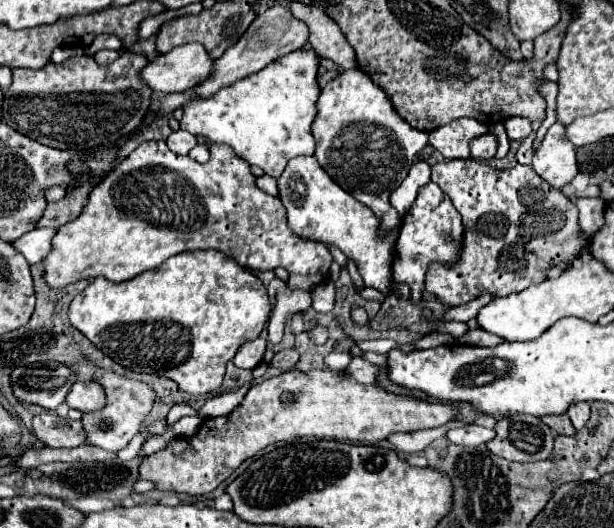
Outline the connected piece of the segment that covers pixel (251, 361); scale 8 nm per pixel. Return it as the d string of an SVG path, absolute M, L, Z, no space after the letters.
M257 338L257 340L251 340L251 342L245 342L239 352L235 354L233 358L233 364L239 366L239 368L255 368L261 360L263 360L263 352L267 348L267 342L263 338Z

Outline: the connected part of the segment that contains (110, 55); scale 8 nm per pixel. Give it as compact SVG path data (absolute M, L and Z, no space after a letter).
M99 50L99 52L95 52L95 62L97 64L111 64L113 60L117 60L121 56L121 52L115 52L115 50Z

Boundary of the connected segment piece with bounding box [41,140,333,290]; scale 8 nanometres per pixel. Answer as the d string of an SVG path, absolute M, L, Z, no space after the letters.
M143 142L137 150L133 150L121 164L119 168L115 166L89 194L89 200L83 208L83 212L67 222L65 226L61 226L57 230L57 234L53 236L51 240L51 252L41 260L41 266L43 266L43 276L45 276L45 282L49 284L49 288L65 288L69 284L75 284L79 280L89 280L89 278L97 278L97 276L105 276L107 280L111 282L125 282L129 278L135 278L137 274L145 272L145 270L153 270L153 268L159 268L169 256L173 254L179 254L179 252L185 252L185 250L219 250L223 252L225 256L233 258L237 264L249 268L249 270L275 270L279 266L283 266L287 272L289 272L289 280L287 280L287 286L289 288L301 288L301 290L313 290L317 284L321 284L323 280L327 280L329 276L329 266L333 262L333 256L329 252L329 248L321 242L313 242L313 240L303 240L299 236L295 236L287 222L285 222L285 208L281 204L281 200L277 196L269 196L265 194L263 190L257 188L255 184L255 176L249 172L249 164L245 160L241 160L233 148L225 146L225 144L213 144L211 146L211 158L205 162L205 164L199 164L195 160L191 160L189 156L181 156L181 154L175 154L169 150L169 146L165 142Z

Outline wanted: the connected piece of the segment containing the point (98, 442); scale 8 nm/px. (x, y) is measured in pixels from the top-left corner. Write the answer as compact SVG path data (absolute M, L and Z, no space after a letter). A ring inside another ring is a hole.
M83 358L83 360L79 360L75 364L75 372L77 372L79 380L101 384L101 388L105 390L105 396L107 396L105 408L101 408L97 412L83 414L83 418L81 418L85 434L87 434L87 442L95 444L95 446L101 446L101 448L105 448L109 452L123 450L129 444L129 440L139 432L145 416L151 412L153 402L155 402L155 390L145 382L131 380L131 378L127 378L123 374L117 374L113 370L107 370L107 368L99 368L87 358ZM103 422L107 426L101 426Z

